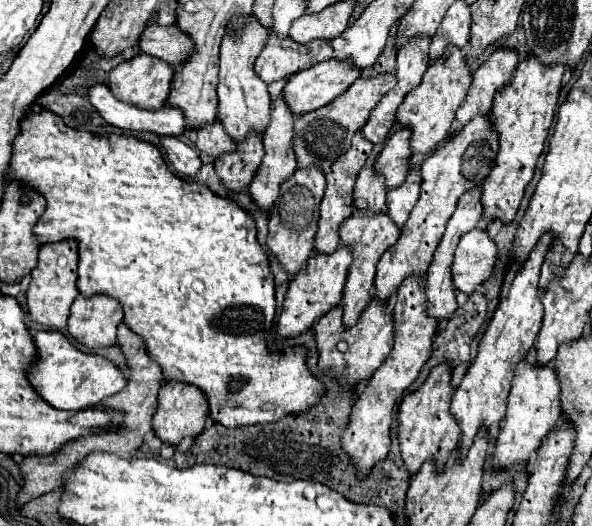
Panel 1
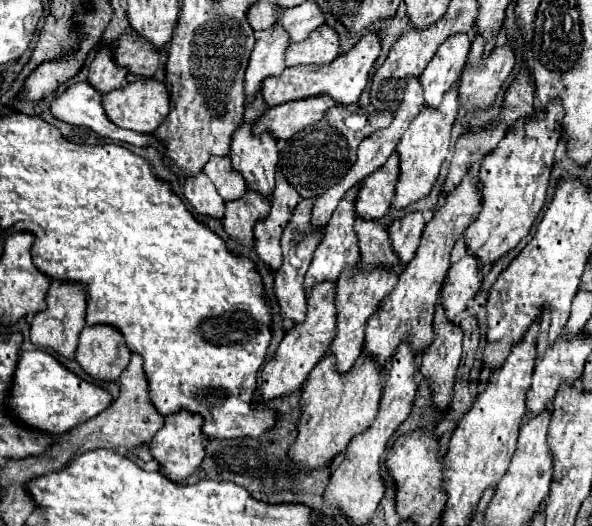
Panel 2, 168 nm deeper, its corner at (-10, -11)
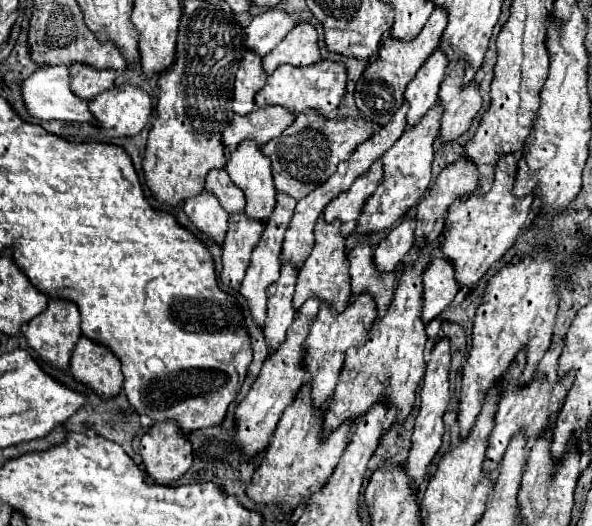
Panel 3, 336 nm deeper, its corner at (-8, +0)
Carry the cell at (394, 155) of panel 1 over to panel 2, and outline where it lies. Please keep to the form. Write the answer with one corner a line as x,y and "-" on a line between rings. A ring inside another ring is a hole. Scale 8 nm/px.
392,154
384,166
380,166
372,176
360,182
360,190
356,194
354,212
362,220
380,220
388,208
390,200
394,196
398,176
398,156

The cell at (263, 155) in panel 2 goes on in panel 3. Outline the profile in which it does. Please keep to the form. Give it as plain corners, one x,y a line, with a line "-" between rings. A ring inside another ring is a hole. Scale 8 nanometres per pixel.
242,141
226,163
230,179
246,195
246,215
266,221
276,205
276,189
272,181
270,159
254,141

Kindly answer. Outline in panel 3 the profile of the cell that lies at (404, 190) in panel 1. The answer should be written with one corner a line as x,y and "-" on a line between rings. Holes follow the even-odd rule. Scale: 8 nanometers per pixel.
414,217
404,219
396,225
374,249
374,263
380,271
394,271
404,255
414,247

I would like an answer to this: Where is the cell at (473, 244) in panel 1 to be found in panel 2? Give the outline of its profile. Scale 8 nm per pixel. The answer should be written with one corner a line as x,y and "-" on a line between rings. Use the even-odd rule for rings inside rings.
466,254
462,260
450,266
446,274
446,282
442,286
442,308
446,312
446,318
452,320
456,314
464,312
468,300
472,300
478,290
478,268
476,268
476,258

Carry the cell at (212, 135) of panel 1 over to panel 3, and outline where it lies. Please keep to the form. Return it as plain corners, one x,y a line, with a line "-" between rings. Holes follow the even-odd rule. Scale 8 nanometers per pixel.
218,169
218,171
210,171
206,175
206,189
212,191
222,207
228,213
238,213
244,209
246,205
246,197
242,195
242,191
230,181
230,175
226,173
226,169

